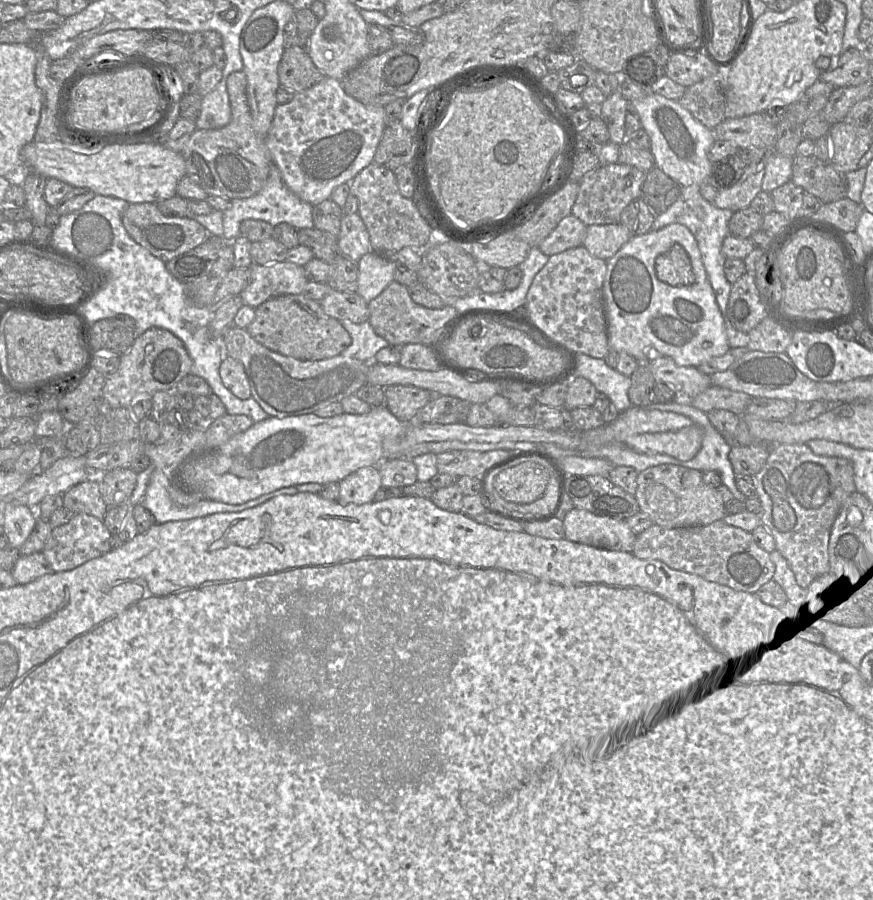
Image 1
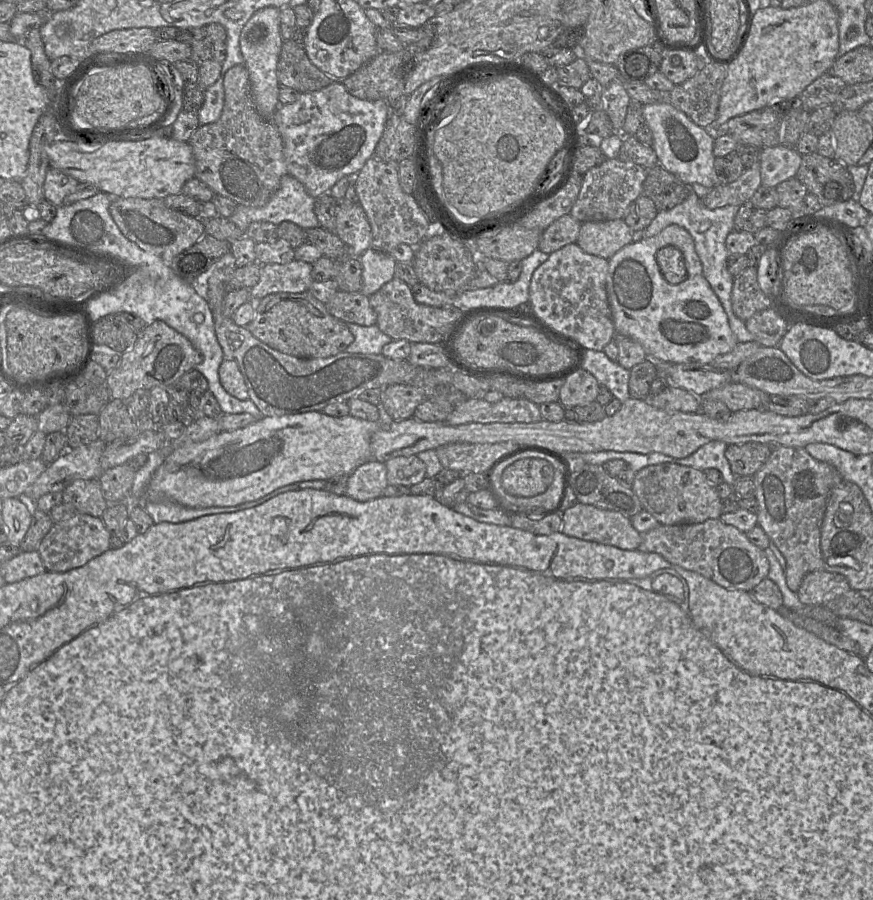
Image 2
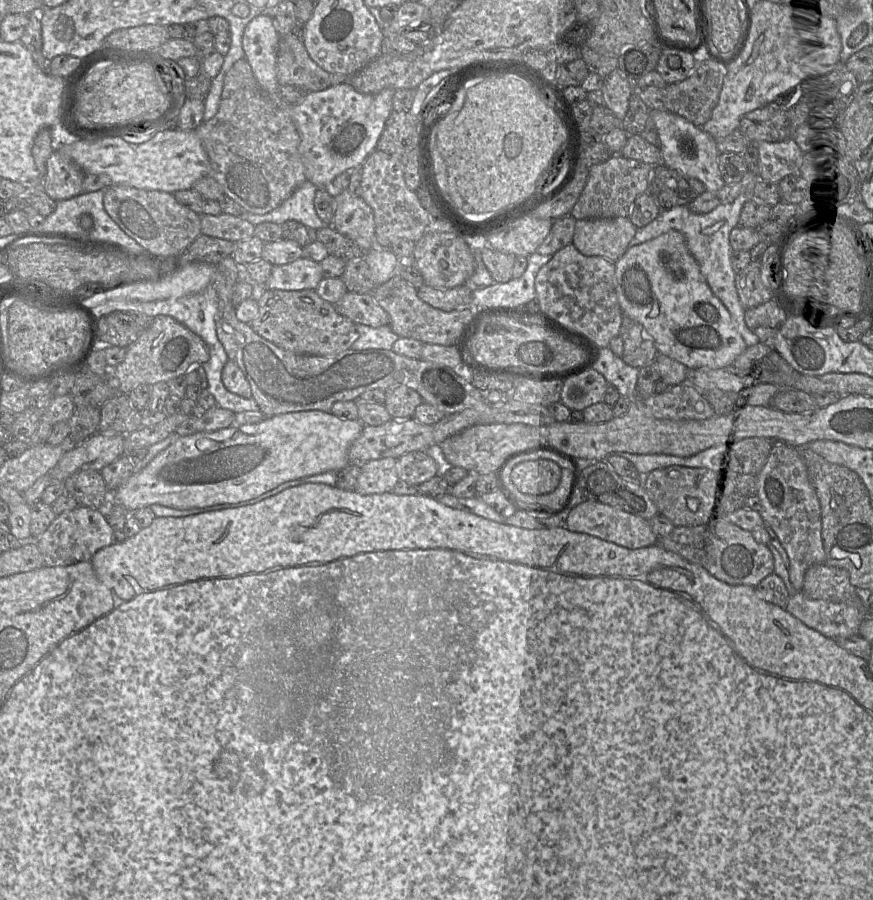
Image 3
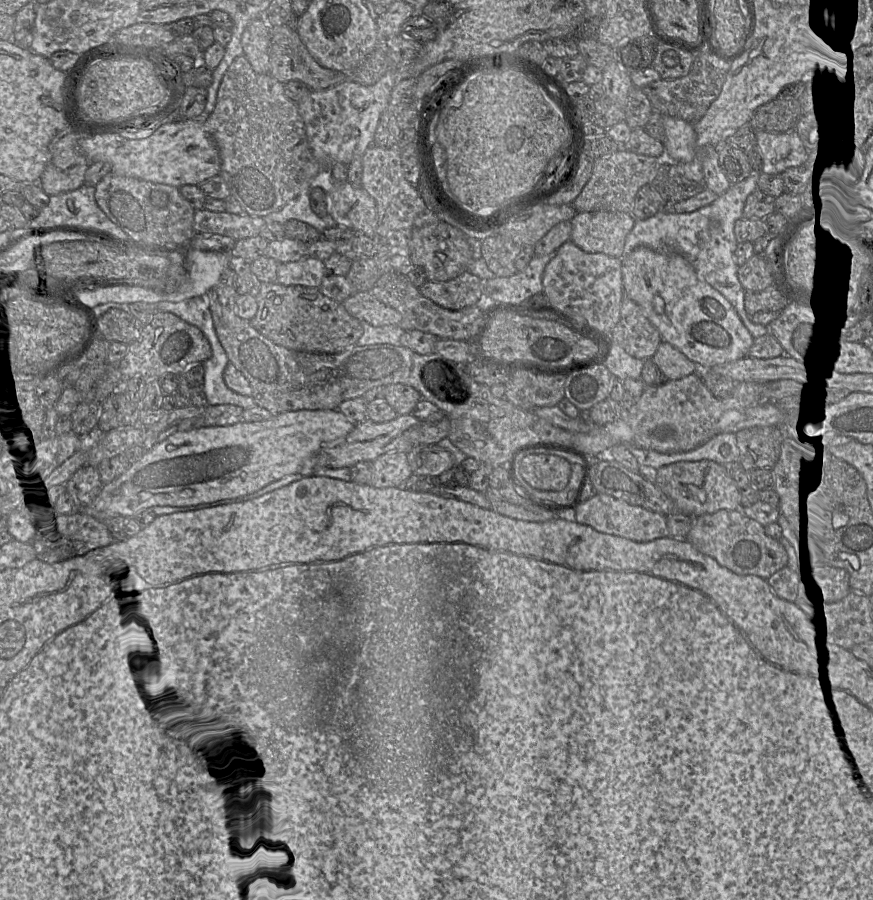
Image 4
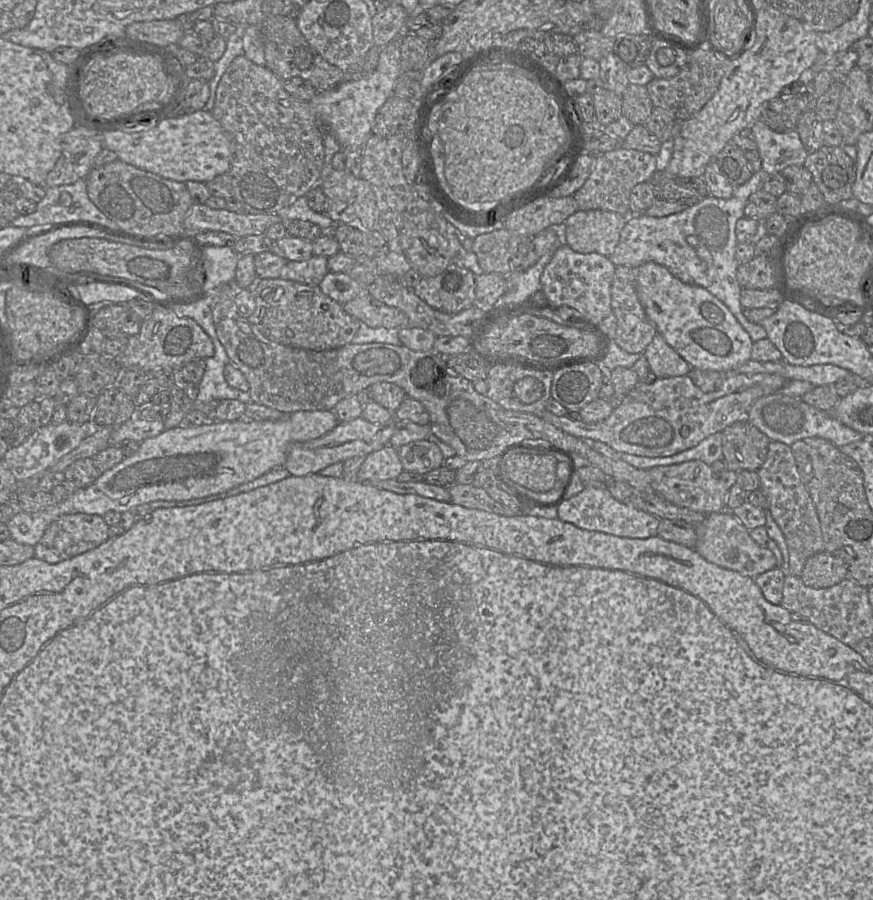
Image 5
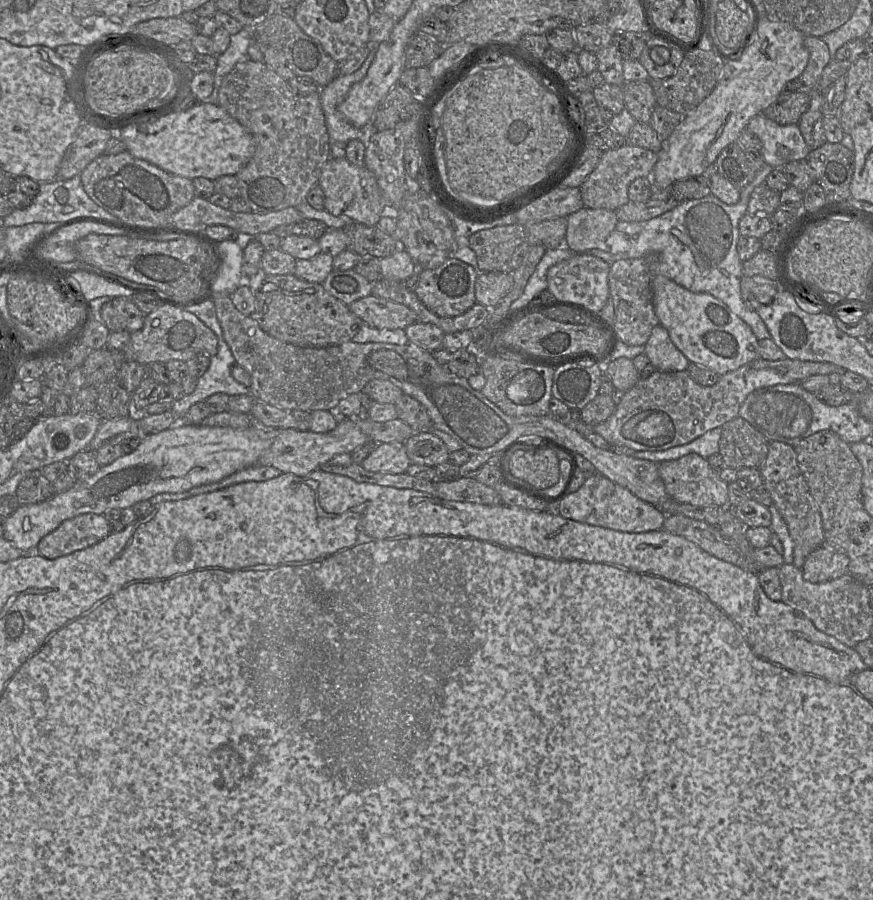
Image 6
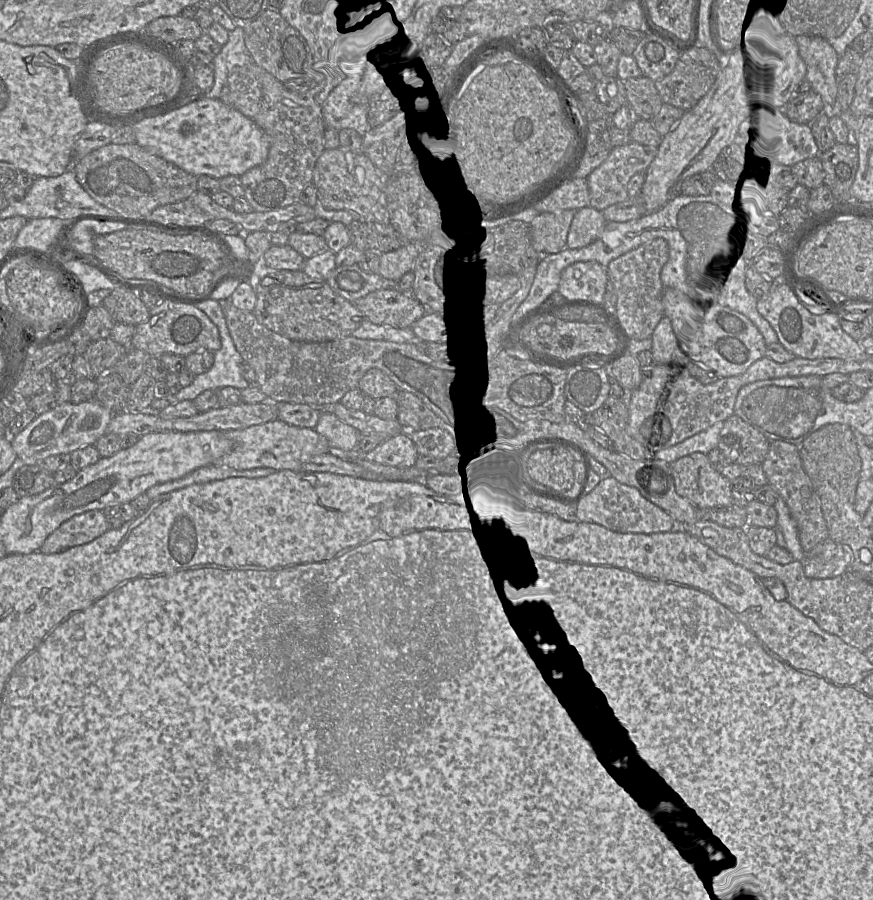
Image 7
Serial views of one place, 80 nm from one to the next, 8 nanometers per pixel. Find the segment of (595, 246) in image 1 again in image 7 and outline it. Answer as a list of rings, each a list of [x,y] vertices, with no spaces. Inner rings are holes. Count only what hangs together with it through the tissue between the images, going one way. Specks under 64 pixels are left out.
[[[590,205],[576,210],[568,228],[566,246],[581,248],[588,245],[602,234],[606,223],[602,211]]]

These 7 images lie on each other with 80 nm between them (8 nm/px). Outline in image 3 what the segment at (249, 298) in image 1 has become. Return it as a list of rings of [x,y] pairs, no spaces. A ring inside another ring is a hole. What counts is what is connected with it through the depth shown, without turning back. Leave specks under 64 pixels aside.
[[[300,257],[283,265],[273,265],[271,275],[263,286],[271,290],[316,289],[322,280],[322,268],[317,261]]]

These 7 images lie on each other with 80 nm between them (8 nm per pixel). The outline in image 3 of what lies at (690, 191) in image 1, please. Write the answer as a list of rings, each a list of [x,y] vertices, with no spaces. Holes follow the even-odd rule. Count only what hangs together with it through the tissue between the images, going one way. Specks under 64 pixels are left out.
[[[740,194],[732,202],[721,204],[707,213],[694,213],[687,205],[662,209],[658,216],[648,225],[638,228],[630,245],[638,245],[649,241],[670,230],[681,232],[686,245],[697,261],[701,275],[709,285],[714,295],[728,309],[733,324],[747,346],[760,343],[759,338],[748,328],[745,321],[746,309],[741,305],[735,285],[736,273],[731,265],[731,255],[734,251],[729,242],[733,228],[739,225],[740,213],[745,202],[751,199],[750,194]]]

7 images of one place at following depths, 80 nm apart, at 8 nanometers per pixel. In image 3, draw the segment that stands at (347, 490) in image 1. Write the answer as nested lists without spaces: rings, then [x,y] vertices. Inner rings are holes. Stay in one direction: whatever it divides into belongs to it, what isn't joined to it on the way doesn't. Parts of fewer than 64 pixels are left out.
[[[383,458],[361,464],[355,491],[363,495],[391,492],[399,482],[396,461]]]

